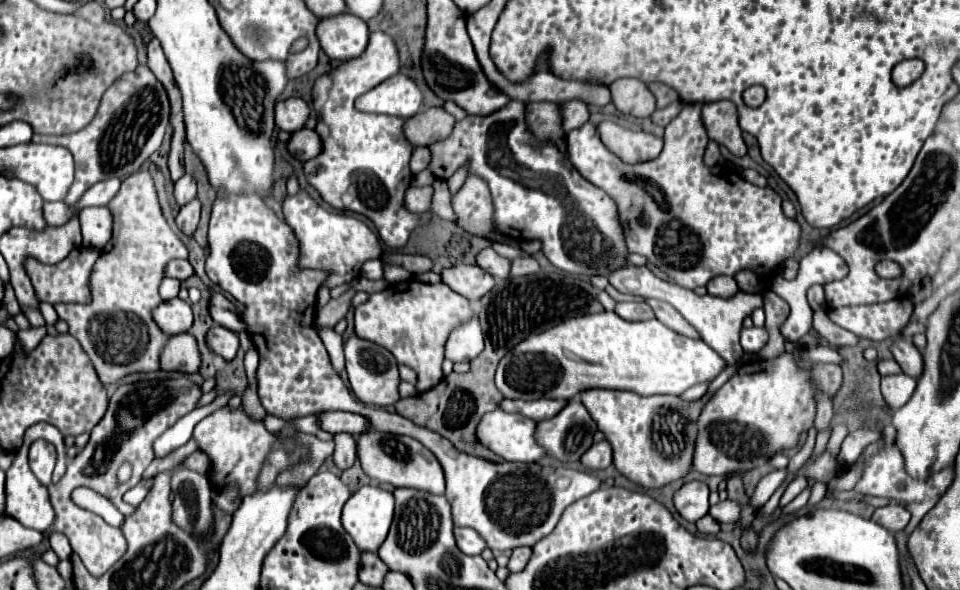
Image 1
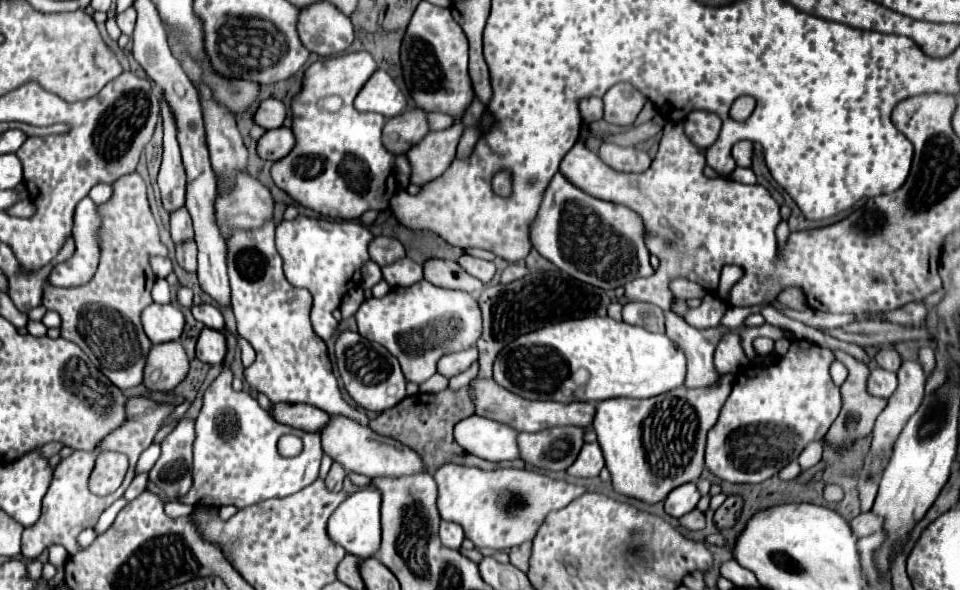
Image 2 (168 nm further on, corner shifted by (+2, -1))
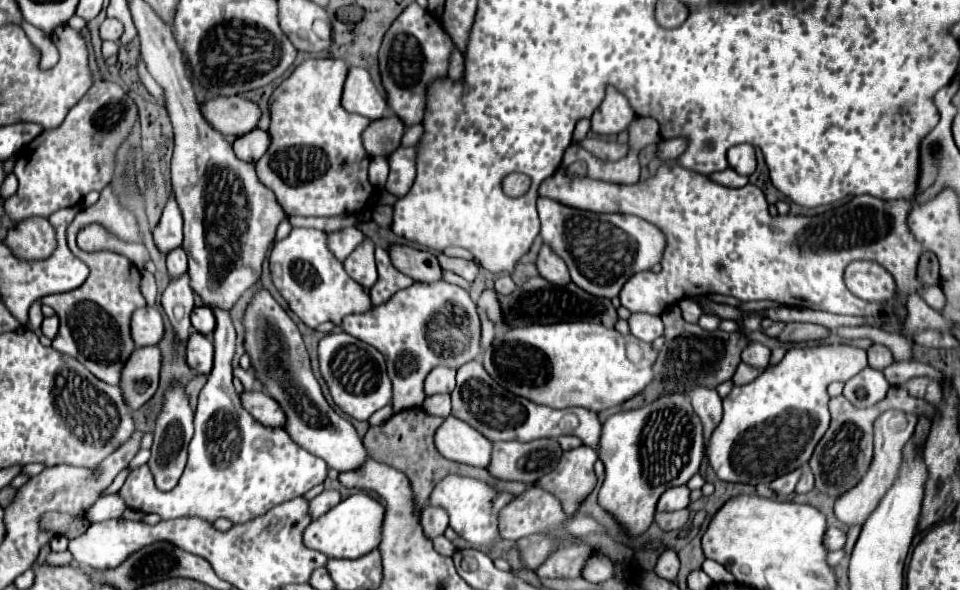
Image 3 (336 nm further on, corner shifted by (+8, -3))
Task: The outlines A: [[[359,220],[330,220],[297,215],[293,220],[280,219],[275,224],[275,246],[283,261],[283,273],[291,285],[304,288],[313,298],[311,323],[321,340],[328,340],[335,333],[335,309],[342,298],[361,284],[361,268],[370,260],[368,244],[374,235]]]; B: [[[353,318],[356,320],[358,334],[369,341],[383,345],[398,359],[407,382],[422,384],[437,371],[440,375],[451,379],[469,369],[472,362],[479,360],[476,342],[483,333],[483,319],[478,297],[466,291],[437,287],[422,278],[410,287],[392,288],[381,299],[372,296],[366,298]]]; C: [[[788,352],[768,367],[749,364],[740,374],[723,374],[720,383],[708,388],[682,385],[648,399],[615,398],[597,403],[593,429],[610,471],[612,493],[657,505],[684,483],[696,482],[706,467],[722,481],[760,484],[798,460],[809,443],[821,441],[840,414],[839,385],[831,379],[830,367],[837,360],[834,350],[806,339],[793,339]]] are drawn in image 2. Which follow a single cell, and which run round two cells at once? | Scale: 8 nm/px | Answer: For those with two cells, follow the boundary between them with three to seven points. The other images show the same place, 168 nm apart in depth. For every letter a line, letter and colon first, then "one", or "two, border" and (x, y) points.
A: one
B: two, border (475, 346), (445, 354), (436, 363), (437, 370)
C: two, border (736, 376), (720, 408), (718, 418), (706, 433), (705, 466)

